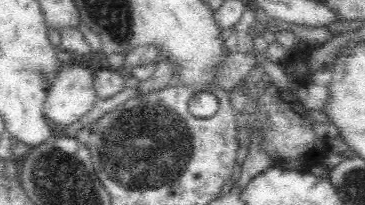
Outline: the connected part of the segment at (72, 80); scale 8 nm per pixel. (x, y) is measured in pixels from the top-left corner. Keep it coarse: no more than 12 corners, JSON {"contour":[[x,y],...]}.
{"contour":[[65,63],[43,113],[66,126],[98,98],[95,66]]}

